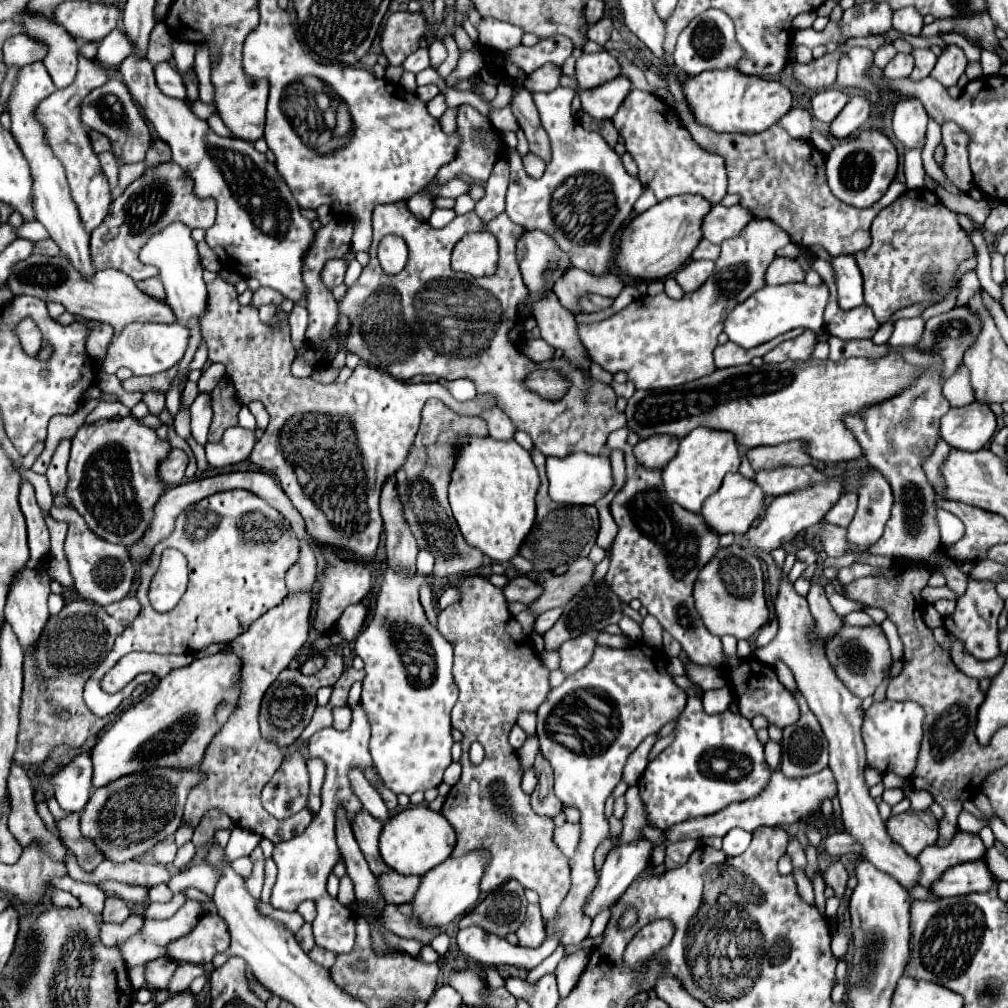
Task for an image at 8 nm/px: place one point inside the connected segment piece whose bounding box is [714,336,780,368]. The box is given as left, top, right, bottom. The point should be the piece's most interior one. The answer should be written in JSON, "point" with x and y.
{"point":[730,354]}

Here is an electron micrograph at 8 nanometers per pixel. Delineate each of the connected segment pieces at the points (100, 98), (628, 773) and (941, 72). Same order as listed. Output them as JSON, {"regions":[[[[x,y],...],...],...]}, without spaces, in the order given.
{"regions":[[[[112,78],[110,82],[106,82],[106,86],[92,90],[80,104],[80,120],[84,126],[106,134],[110,144],[112,144],[112,152],[114,156],[120,160],[120,164],[134,164],[134,162],[142,162],[146,158],[148,148],[152,146],[152,136],[148,130],[146,120],[142,118],[142,112],[138,110],[132,94],[128,92],[126,84]]],[[[658,734],[648,736],[648,738],[628,756],[628,762],[626,762],[626,766],[624,766],[624,780],[626,780],[628,784],[638,784],[638,780],[640,780],[640,776],[642,776],[646,764],[648,764],[648,754],[650,754],[652,746],[656,744],[656,740],[658,740]]],[[[950,44],[942,50],[934,70],[932,70],[932,78],[936,78],[938,82],[942,82],[944,88],[950,88],[958,82],[958,78],[964,74],[968,64],[968,58],[964,54],[962,48]]]]}

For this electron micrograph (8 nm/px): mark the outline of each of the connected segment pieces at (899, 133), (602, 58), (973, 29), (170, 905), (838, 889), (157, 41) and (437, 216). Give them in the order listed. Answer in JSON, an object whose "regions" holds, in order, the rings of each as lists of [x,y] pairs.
{"regions":[[[[900,98],[894,108],[894,136],[902,144],[904,150],[920,148],[920,142],[926,140],[926,122],[928,114],[920,100],[916,98]]],[[[600,50],[594,54],[582,54],[576,60],[576,80],[582,90],[598,86],[610,78],[616,78],[622,72],[616,58],[610,56],[610,52]]],[[[988,12],[972,14],[972,16],[960,16],[960,18],[942,18],[934,20],[930,26],[922,28],[924,36],[934,36],[938,32],[958,32],[964,34],[970,40],[980,40],[984,50],[996,50],[1000,48],[998,38],[994,36],[994,22],[988,16]]],[[[176,894],[174,896],[174,900],[170,900],[170,902],[166,902],[166,904],[158,904],[158,902],[152,902],[148,908],[144,908],[144,912],[142,912],[142,918],[168,918],[168,916],[172,916],[182,904],[186,902],[186,898],[184,898],[184,894]]],[[[830,862],[824,870],[822,870],[822,878],[824,884],[830,886],[836,894],[836,898],[842,898],[844,888],[846,888],[846,880],[848,880],[848,872],[842,866],[842,862]]],[[[158,22],[150,34],[150,50],[148,50],[148,60],[154,64],[154,62],[162,62],[162,60],[168,60],[172,56],[172,50],[170,50],[170,34],[168,34],[168,28],[166,24]]],[[[434,208],[428,222],[434,226],[434,228],[444,228],[448,222],[452,222],[456,216],[454,210],[448,210],[448,208]]]]}

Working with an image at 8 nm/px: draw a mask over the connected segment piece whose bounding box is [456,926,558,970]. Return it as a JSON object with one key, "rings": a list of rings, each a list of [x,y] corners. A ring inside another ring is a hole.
{"rings":[[[478,926],[460,930],[456,942],[466,956],[486,968],[506,964],[532,970],[558,948],[558,938],[546,938],[538,950],[522,950],[520,946],[512,946],[504,938],[490,934]]]}

